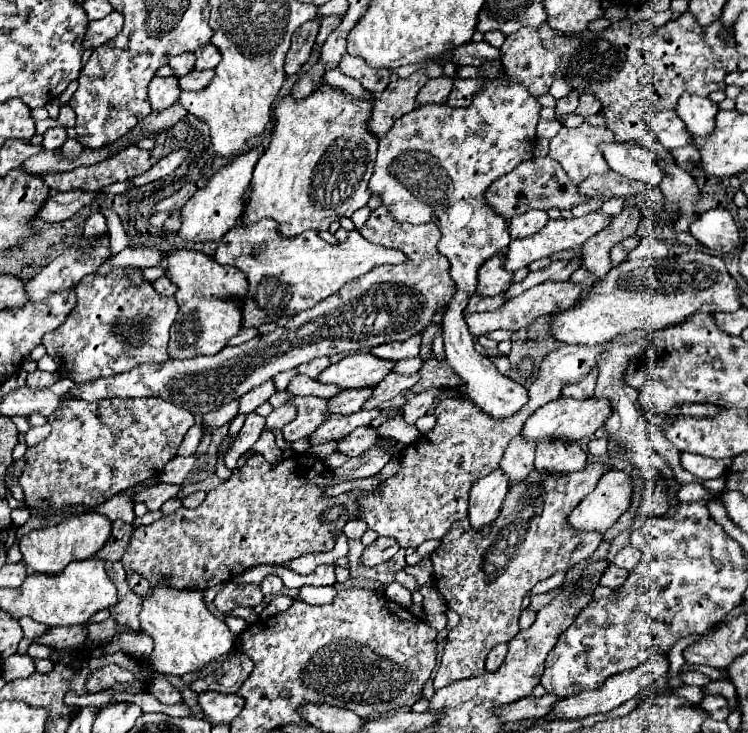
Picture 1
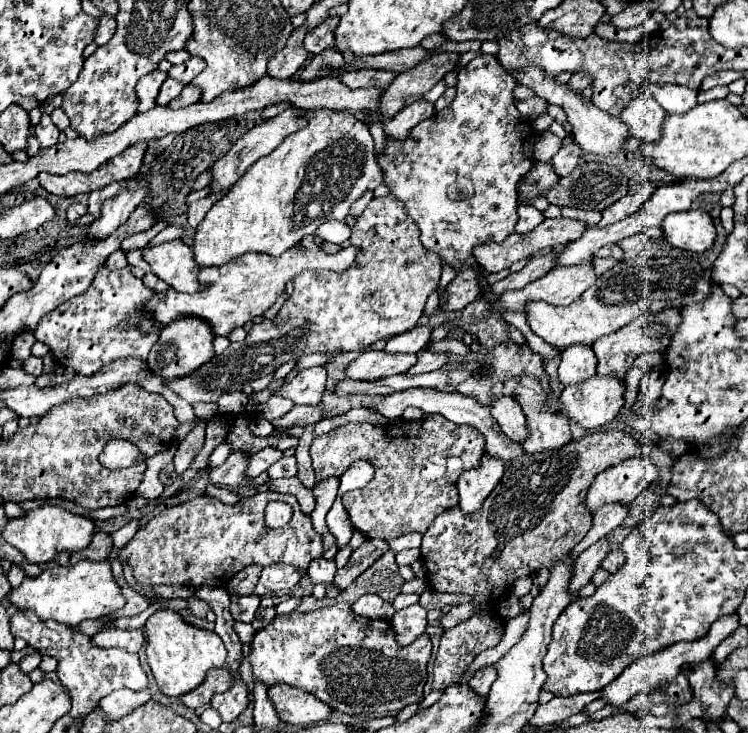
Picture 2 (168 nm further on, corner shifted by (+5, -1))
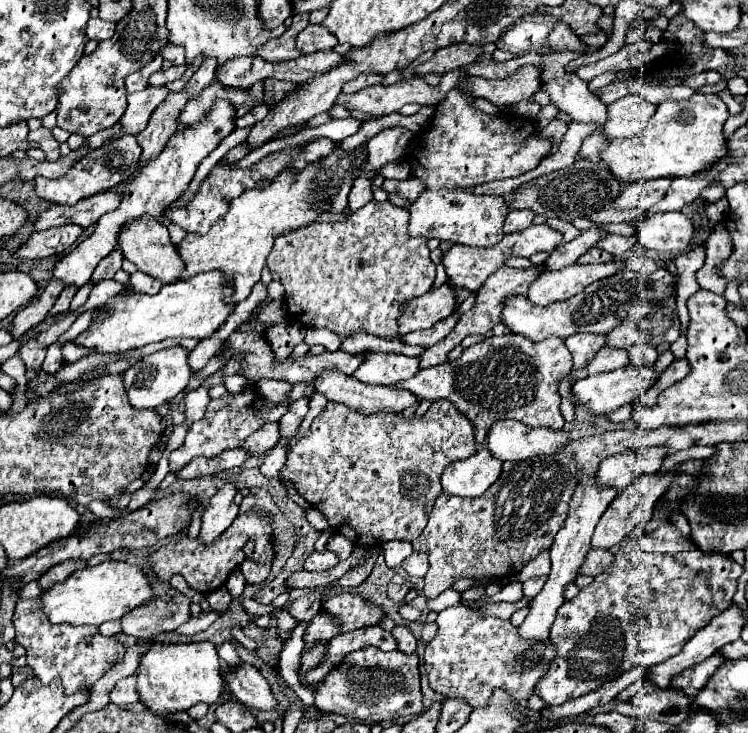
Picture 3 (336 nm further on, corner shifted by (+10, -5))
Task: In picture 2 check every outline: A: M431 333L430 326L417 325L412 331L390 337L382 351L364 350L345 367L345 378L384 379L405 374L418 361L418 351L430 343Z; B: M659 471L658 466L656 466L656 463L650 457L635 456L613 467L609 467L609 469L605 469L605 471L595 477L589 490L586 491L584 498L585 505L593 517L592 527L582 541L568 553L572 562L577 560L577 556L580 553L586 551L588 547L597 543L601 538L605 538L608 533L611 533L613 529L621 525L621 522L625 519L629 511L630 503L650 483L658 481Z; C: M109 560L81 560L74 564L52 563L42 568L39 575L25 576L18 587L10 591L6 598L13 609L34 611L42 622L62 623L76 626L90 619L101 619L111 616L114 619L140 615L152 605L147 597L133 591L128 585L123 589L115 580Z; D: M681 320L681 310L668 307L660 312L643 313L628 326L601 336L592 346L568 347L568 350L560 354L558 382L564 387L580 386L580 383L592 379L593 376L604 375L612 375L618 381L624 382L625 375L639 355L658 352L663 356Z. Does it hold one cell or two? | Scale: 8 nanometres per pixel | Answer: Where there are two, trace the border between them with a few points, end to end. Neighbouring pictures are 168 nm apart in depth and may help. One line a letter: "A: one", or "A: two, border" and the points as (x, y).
A: two, border (382, 351), (388, 354), (415, 354)
B: two, border (629, 505), (609, 503), (592, 514)
C: two, border (122, 589), (120, 593), (125, 602), (122, 606), (113, 610), (110, 615)
D: two, border (592, 346), (591, 350), (596, 359), (596, 375)

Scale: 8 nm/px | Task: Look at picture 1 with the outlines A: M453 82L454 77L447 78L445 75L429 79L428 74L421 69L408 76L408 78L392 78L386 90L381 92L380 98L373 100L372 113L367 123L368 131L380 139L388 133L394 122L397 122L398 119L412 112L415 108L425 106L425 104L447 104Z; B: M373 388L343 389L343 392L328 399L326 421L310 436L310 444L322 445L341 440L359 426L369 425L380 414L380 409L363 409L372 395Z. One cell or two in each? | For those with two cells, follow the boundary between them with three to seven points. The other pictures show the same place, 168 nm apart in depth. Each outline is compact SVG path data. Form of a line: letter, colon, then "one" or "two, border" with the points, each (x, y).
A: two, border (429, 79), (418, 91), (415, 98), (415, 107)
B: two, border (362, 409), (349, 414), (332, 413), (327, 415)

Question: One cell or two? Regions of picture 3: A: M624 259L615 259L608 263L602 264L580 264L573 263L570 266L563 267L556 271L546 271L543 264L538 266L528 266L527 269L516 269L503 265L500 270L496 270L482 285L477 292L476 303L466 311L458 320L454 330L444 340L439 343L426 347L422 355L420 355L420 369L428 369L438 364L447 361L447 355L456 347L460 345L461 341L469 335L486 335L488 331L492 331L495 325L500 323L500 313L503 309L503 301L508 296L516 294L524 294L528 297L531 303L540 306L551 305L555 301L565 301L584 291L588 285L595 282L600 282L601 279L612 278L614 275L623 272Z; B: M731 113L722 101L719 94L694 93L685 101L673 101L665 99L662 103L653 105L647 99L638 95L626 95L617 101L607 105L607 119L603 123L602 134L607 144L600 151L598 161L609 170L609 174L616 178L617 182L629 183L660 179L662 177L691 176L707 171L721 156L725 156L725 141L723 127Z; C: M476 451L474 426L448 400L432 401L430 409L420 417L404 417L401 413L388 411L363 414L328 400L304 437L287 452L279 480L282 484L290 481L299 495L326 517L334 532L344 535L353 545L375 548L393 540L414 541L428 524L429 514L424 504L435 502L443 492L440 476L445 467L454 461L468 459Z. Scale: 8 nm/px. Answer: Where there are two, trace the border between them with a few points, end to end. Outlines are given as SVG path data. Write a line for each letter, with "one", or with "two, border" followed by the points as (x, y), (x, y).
A: two, border (544, 269), (543, 273), (527, 289), (527, 295)
B: two, border (657, 106), (647, 120), (647, 123), (639, 131), (625, 137), (608, 137), (606, 139)
C: one

